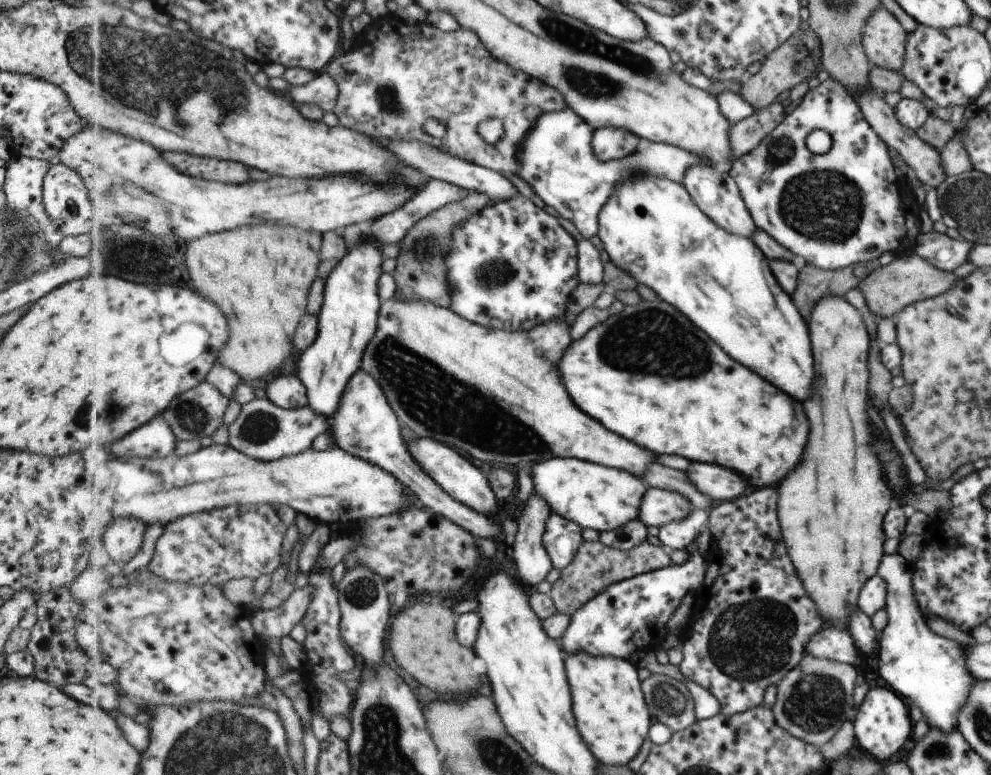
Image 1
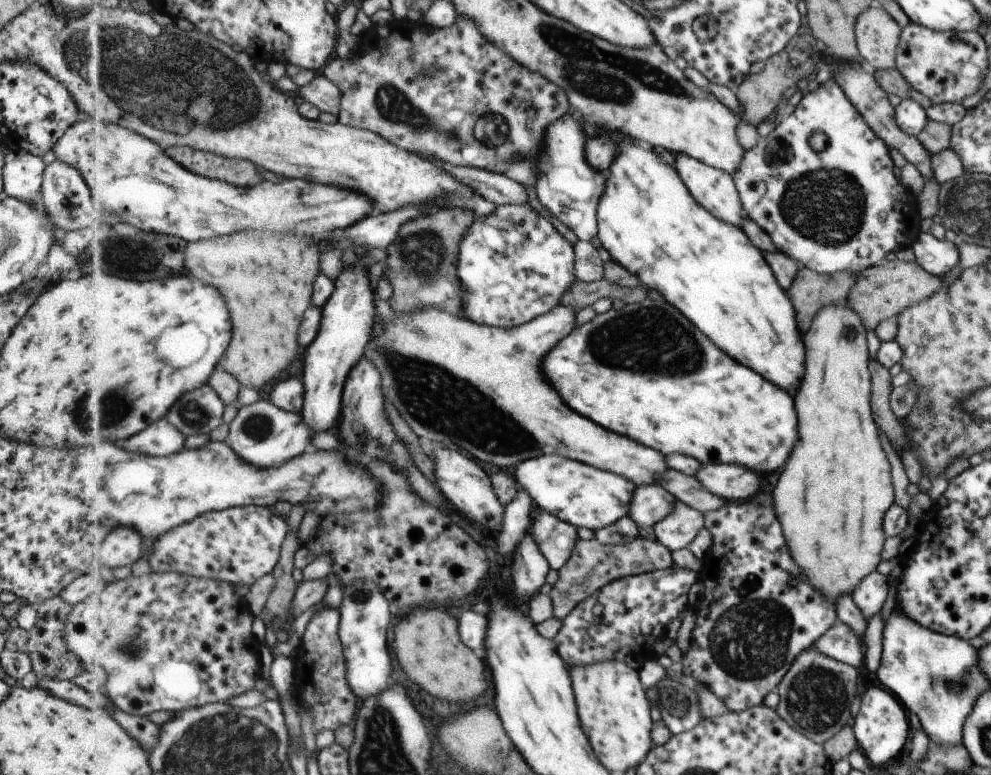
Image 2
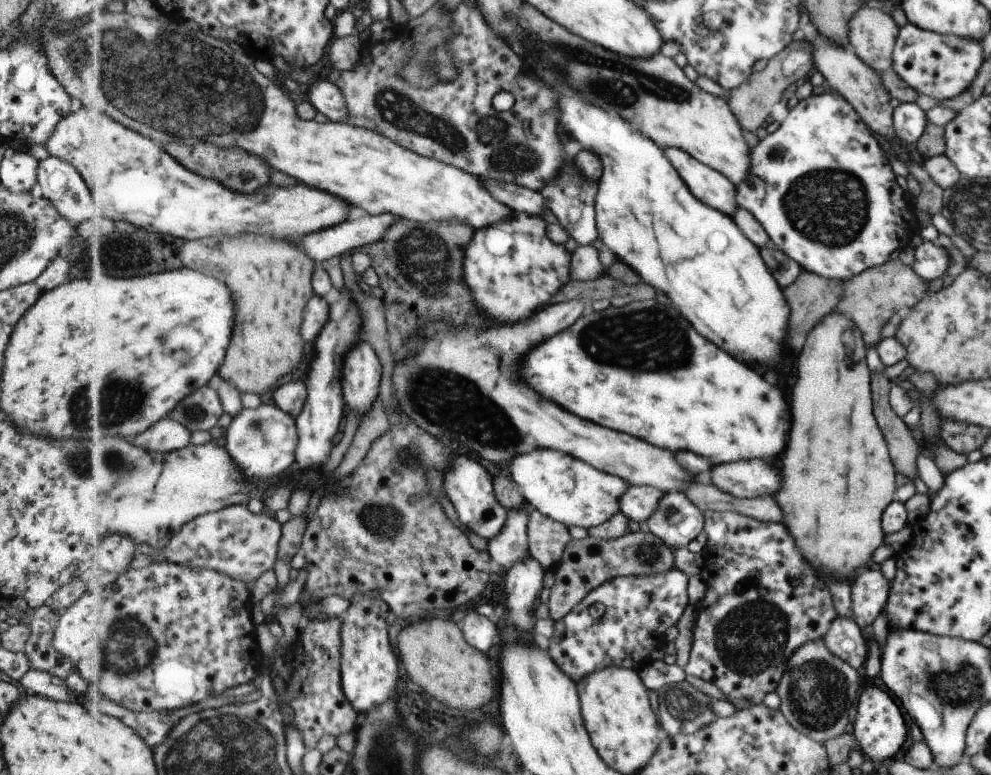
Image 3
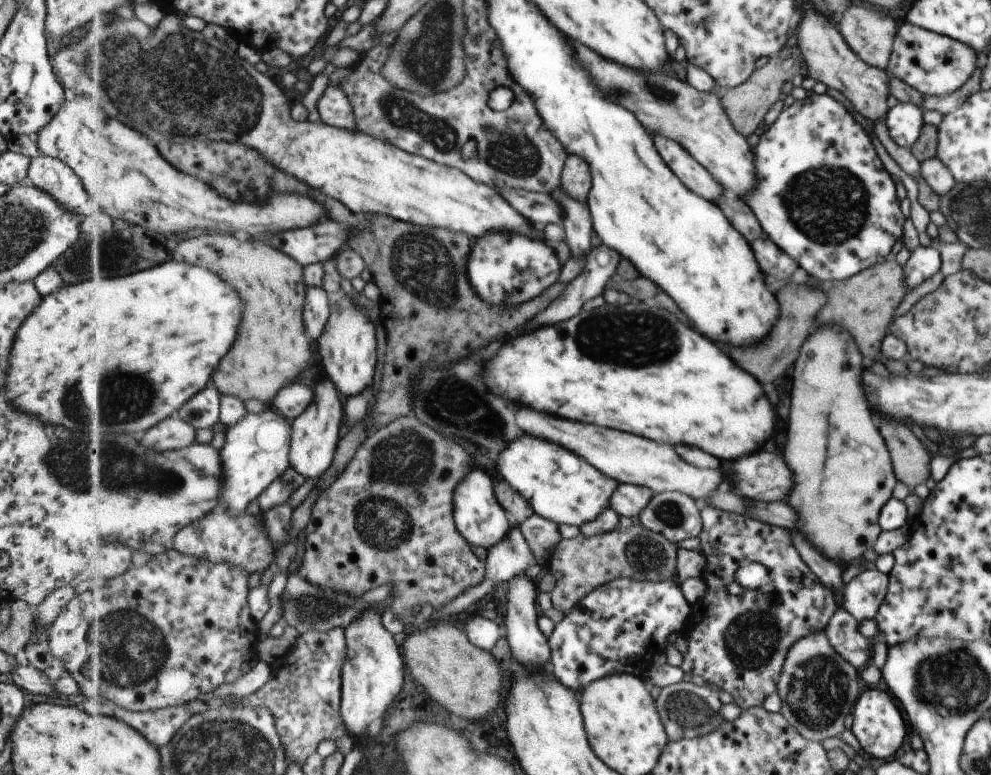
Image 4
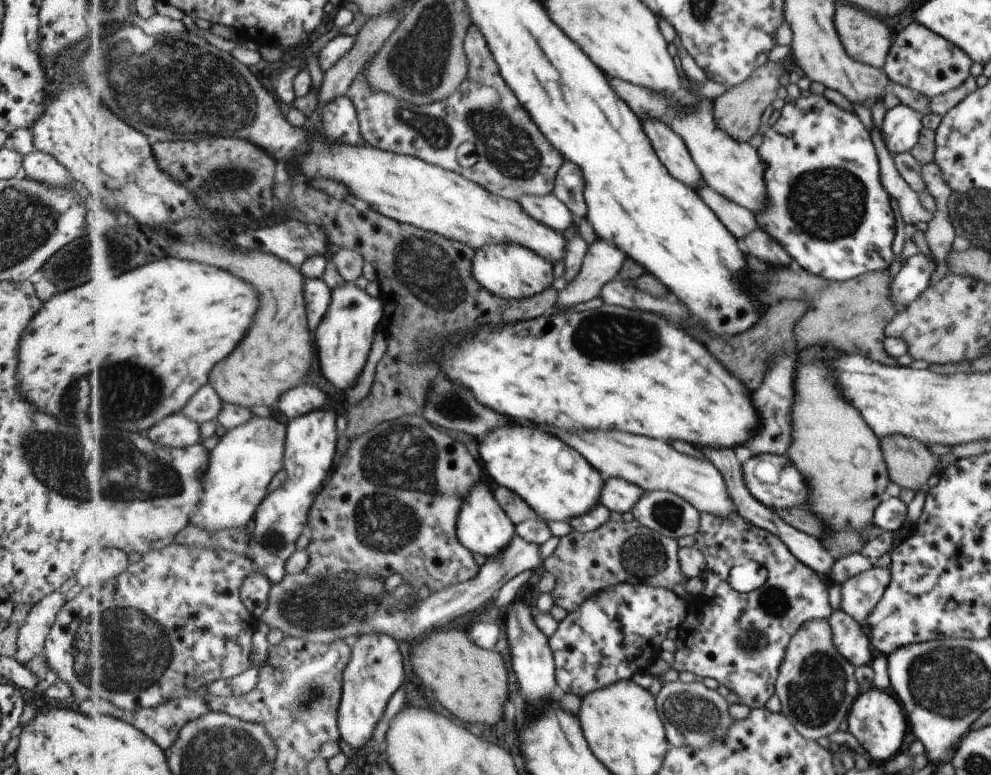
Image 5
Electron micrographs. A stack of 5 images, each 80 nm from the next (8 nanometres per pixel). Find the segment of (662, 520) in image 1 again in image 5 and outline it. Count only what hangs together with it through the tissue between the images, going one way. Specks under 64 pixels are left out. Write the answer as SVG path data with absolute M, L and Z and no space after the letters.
M617 477L606 478L600 502L621 514L631 512L646 492L638 484Z

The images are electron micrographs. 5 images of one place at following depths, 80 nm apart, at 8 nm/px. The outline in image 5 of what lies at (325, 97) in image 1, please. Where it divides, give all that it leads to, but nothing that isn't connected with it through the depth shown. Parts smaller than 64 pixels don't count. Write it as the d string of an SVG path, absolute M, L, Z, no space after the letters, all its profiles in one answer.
M341 95L325 105L321 116L325 138L330 143L365 143L357 114L354 102L347 95Z

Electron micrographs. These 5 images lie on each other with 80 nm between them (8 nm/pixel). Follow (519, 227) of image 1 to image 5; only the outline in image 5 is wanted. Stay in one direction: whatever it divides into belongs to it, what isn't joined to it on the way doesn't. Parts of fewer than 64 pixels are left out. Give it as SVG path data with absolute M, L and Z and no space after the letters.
M499 243L480 248L474 256L473 274L483 288L503 299L526 299L547 290L555 280L555 262L534 249L515 243Z

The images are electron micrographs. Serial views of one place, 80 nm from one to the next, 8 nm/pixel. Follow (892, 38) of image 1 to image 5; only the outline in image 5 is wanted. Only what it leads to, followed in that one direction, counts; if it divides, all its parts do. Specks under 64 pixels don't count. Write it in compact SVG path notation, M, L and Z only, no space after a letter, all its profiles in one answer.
M840 4L835 11L835 28L842 47L853 60L881 69L890 50L889 30L883 20L869 14L863 9Z

